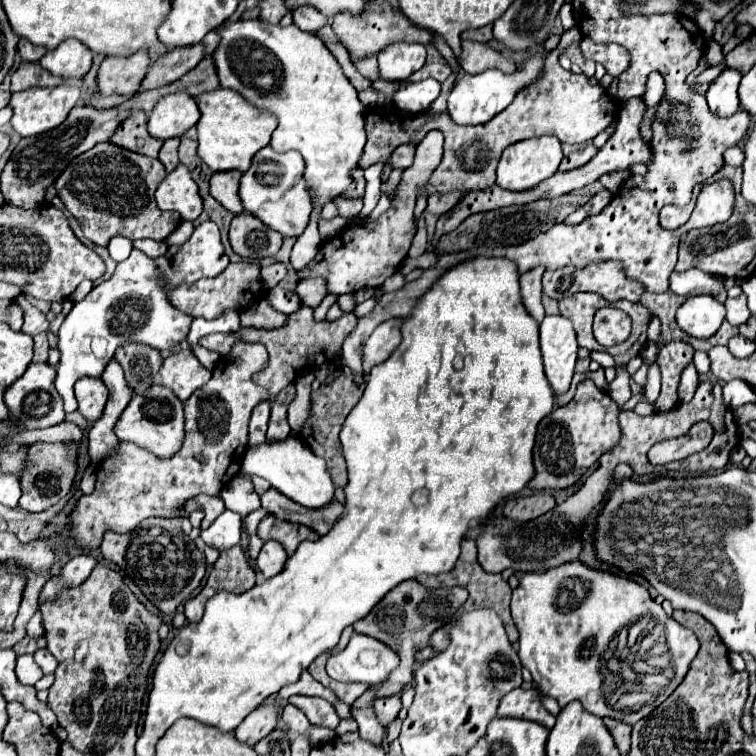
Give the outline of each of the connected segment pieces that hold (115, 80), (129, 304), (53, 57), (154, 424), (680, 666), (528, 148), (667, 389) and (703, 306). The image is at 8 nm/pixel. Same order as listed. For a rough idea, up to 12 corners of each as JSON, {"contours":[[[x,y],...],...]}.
{"contours":[[[106,57],[96,75],[98,93],[132,97],[150,59]],[[214,221],[172,257],[134,249],[58,331],[56,391],[101,377],[118,347],[164,351],[194,317],[168,291],[222,273]],[[78,39],[48,51],[40,65],[62,79],[80,79],[92,51]],[[164,385],[134,395],[116,435],[170,459],[184,443],[182,401]],[[666,619],[674,677],[666,697],[682,683],[698,653],[694,631]],[[552,135],[512,143],[496,169],[508,191],[532,189],[562,161]],[[684,341],[660,347],[656,365],[662,391],[656,413],[678,403],[682,371],[692,363],[694,347]],[[692,295],[676,313],[690,337],[712,337],[726,309],[712,295]]]}

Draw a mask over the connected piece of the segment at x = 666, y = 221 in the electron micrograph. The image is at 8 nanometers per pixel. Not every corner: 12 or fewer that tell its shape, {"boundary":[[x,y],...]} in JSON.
{"boundary":[[702,185],[694,186],[685,207],[666,205],[660,225],[682,227],[691,216]]}

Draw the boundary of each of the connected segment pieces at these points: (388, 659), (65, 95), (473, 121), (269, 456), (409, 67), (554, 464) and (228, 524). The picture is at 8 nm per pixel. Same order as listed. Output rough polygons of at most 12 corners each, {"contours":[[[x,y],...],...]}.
{"contours":[[[354,633],[326,671],[336,681],[380,685],[398,655]],[[74,85],[12,93],[10,125],[22,137],[58,127]],[[544,59],[514,75],[490,69],[452,87],[448,115],[456,125],[490,121],[520,89],[538,79]],[[296,435],[248,447],[242,473],[310,509],[334,497],[324,459]],[[420,43],[378,53],[380,77],[404,81],[426,63]],[[582,381],[538,425],[530,487],[566,489],[622,439],[620,407]],[[224,511],[202,541],[218,551],[240,543],[240,515]]]}

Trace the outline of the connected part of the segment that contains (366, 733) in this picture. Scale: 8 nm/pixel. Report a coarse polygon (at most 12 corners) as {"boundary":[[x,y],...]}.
{"boundary":[[374,709],[354,711],[360,737],[382,743],[384,727]]}

